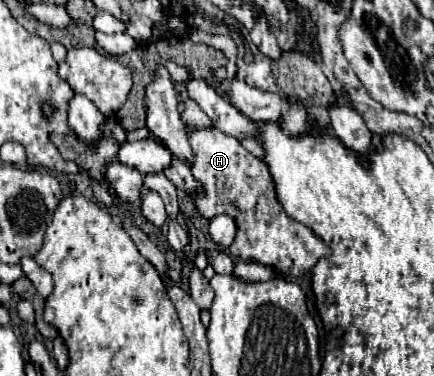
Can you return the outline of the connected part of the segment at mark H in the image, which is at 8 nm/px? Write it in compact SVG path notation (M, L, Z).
M218 128L188 130L188 136L194 150L190 168L204 186L204 198L194 198L194 204L208 220L218 214L228 214L236 220L238 234L230 246L232 258L270 264L282 276L298 278L310 272L320 258L330 256L330 248L308 226L286 214L276 198L268 166L260 158L252 156L236 138L226 136Z

